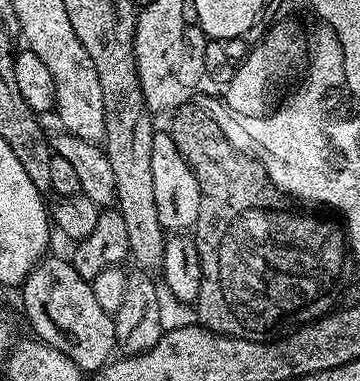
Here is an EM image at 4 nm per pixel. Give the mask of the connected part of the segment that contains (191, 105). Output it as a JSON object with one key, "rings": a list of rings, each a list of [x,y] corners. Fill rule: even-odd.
{"rings":[[[190,101],[176,109],[171,118],[170,133],[174,144],[178,144],[178,152],[182,152],[200,185],[200,207],[194,227],[202,268],[202,288],[198,288],[194,303],[198,323],[216,334],[230,335],[232,338],[265,339],[270,332],[268,327],[250,326],[240,318],[235,306],[228,301],[228,295],[224,291],[220,255],[224,239],[231,229],[229,222],[237,214],[248,210],[267,210],[267,204],[279,209],[284,201],[272,190],[274,184],[267,175],[263,161],[259,157],[240,152],[225,141],[210,112],[204,111],[195,101]]]}

